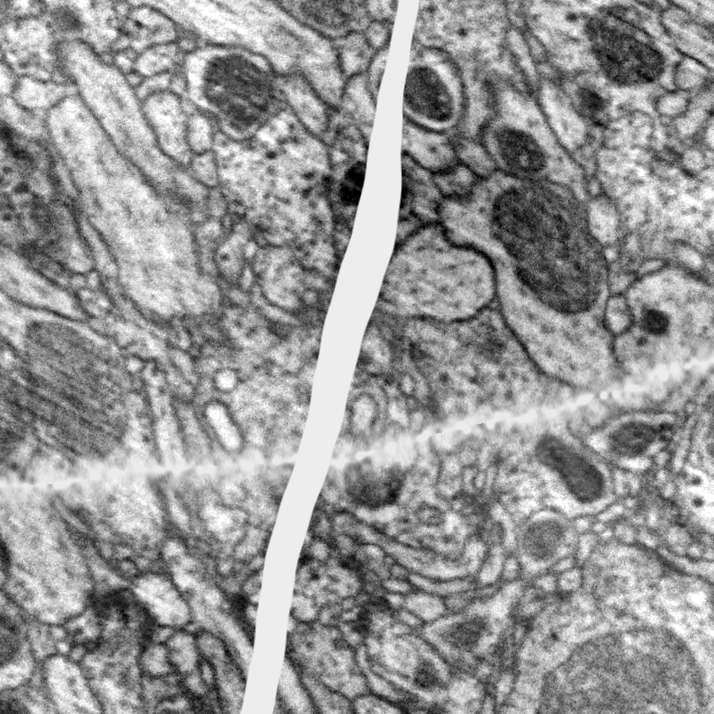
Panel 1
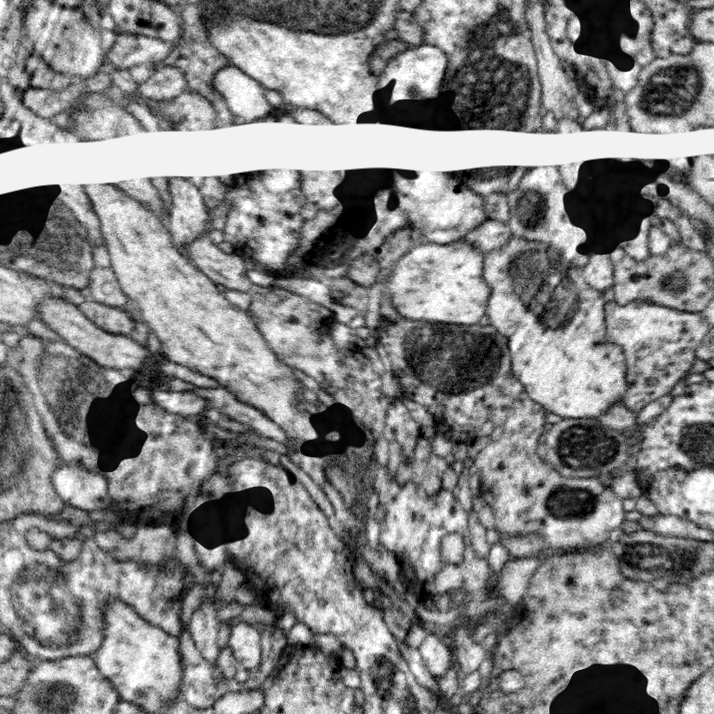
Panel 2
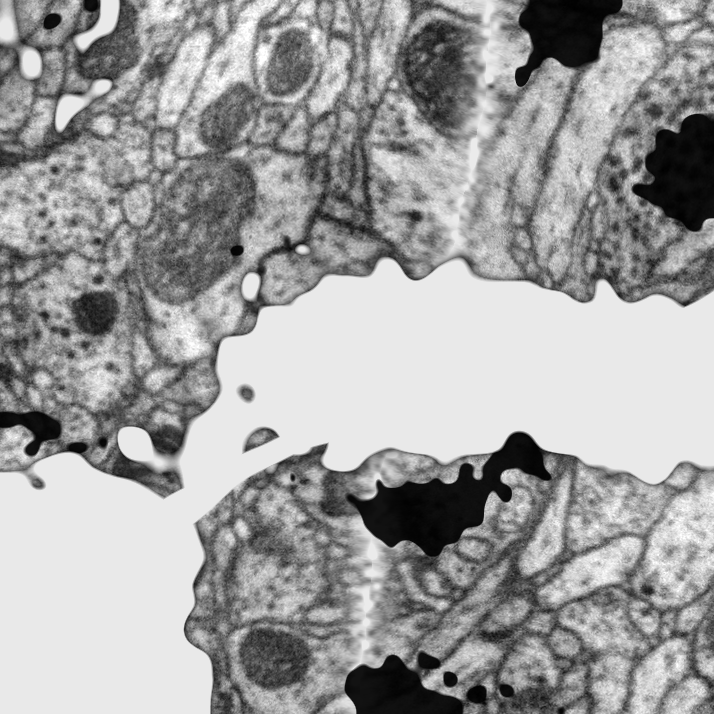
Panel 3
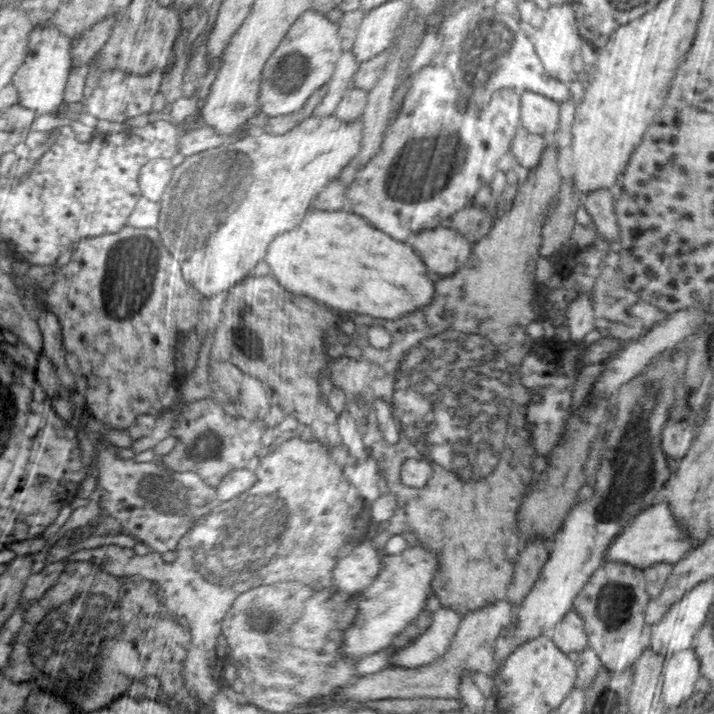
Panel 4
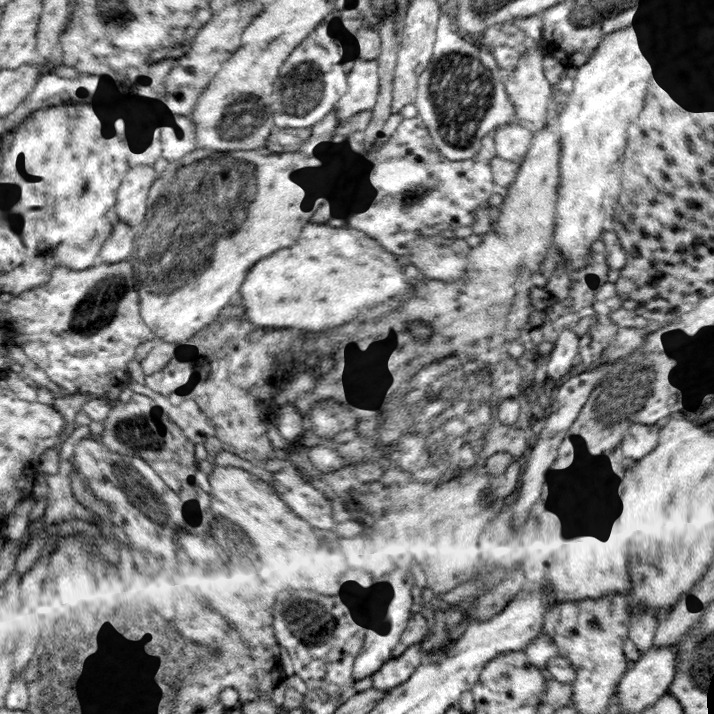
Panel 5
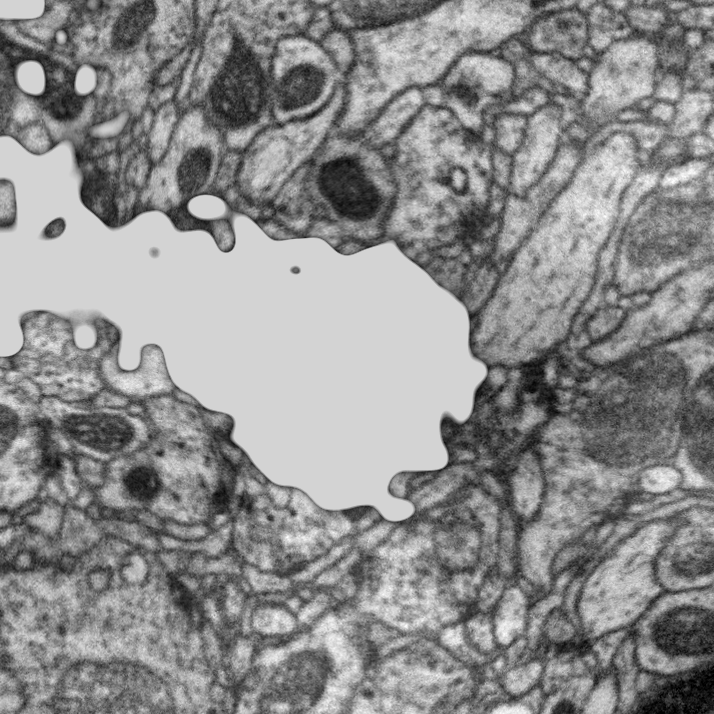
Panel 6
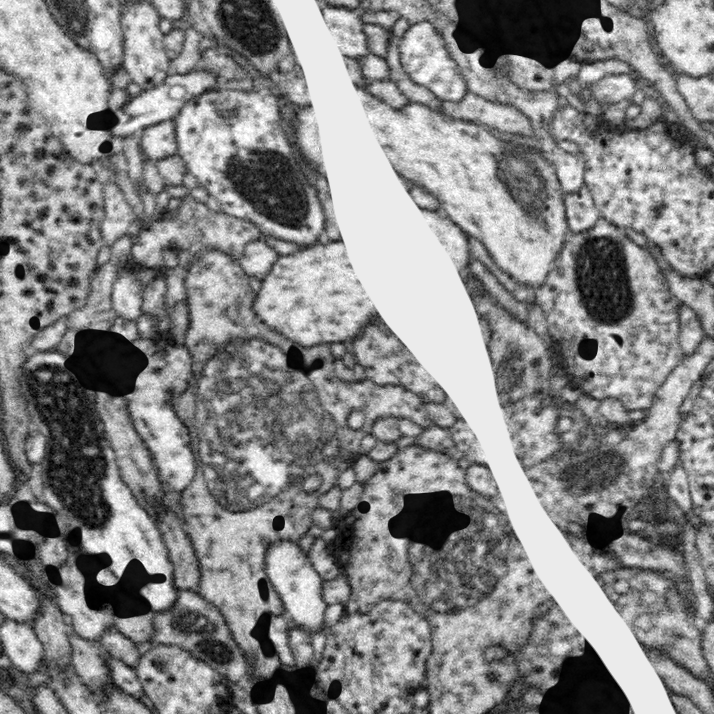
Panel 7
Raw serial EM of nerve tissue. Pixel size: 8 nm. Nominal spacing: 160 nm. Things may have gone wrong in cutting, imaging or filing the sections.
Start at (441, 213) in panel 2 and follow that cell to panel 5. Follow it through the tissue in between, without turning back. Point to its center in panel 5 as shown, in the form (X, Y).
(363, 88)

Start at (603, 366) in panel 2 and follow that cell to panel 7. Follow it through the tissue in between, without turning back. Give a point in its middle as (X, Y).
(510, 199)

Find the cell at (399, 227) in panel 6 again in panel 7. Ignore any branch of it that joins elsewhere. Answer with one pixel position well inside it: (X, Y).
(235, 143)

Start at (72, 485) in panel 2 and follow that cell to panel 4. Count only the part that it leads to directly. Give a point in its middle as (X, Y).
(676, 441)

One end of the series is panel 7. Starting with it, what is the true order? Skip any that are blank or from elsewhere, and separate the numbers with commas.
7, 4, 5, 3, 1, 6, 2

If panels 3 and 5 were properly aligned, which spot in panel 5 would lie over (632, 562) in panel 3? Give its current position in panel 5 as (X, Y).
(606, 568)

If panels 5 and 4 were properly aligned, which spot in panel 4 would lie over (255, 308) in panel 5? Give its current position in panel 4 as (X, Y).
(280, 283)

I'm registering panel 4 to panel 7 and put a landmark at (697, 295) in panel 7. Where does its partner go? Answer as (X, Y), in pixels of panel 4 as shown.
(44, 284)

